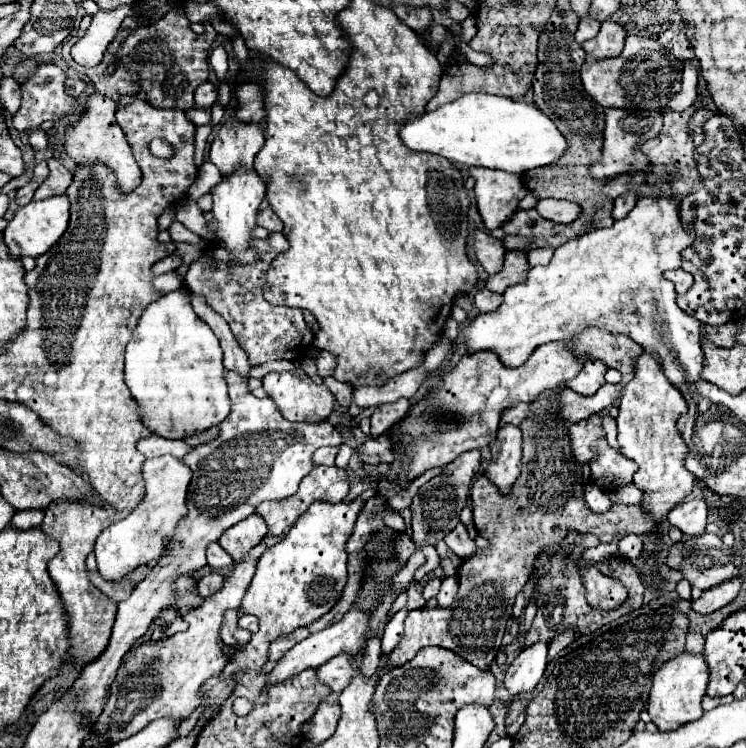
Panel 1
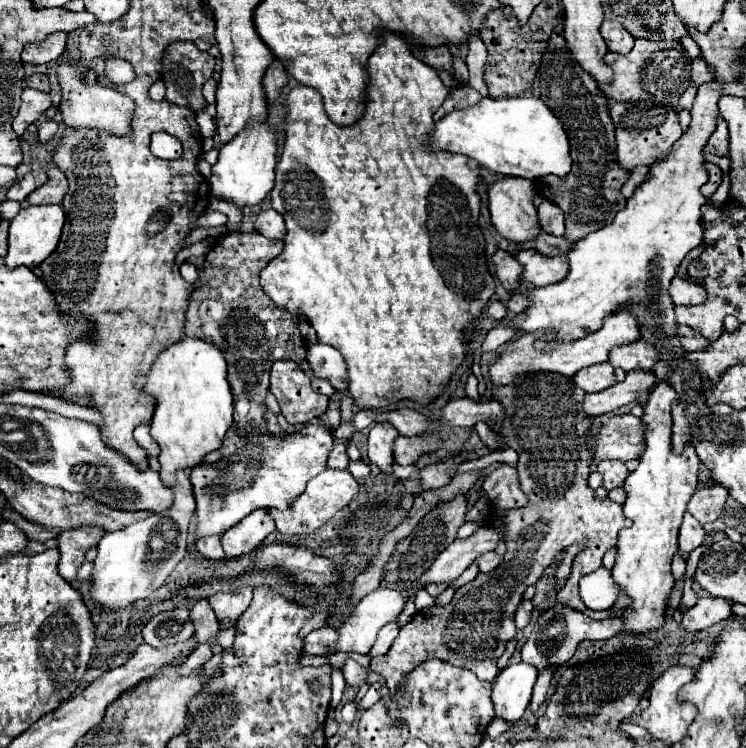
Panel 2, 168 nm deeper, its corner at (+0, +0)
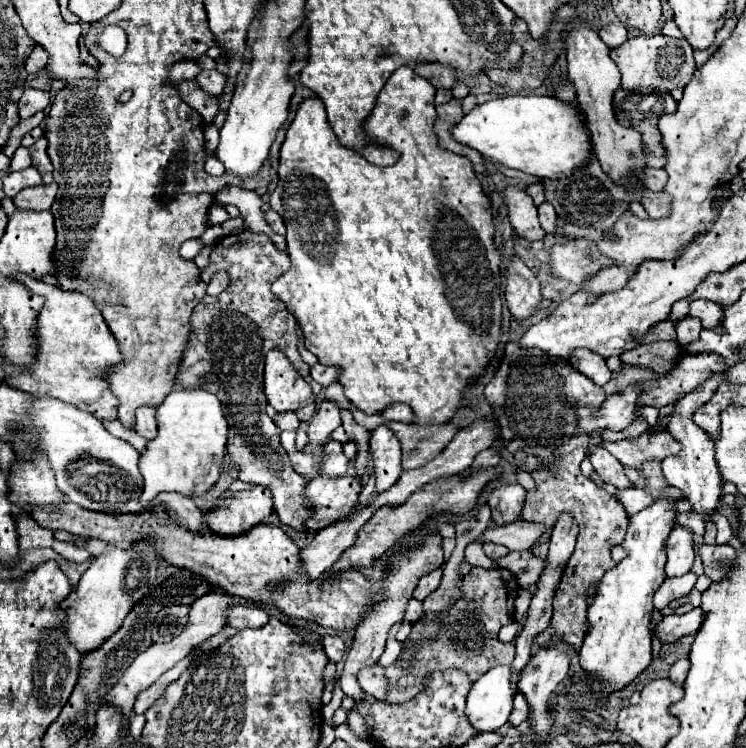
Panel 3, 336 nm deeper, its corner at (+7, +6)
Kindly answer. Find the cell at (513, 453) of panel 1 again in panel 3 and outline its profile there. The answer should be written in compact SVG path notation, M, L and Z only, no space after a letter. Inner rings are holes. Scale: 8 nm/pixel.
M502 484L494 488L488 498L492 520L496 524L508 524L512 520L518 520L524 498L526 498L526 490L520 484Z

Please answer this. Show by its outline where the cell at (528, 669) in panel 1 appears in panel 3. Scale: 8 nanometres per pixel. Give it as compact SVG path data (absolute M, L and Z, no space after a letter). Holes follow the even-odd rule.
M494 666L482 678L478 678L474 682L474 686L468 694L466 714L478 732L492 732L508 722L508 716L510 716L512 704L514 704L514 690L510 686L510 678L512 678L512 666Z

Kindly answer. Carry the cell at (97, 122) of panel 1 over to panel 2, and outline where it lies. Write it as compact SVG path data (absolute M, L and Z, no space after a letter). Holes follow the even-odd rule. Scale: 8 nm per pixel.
M65 52L61 64L57 66L57 80L59 80L61 92L63 92L63 100L61 100L63 122L67 126L101 128L101 130L109 130L109 132L115 132L121 136L129 134L129 124L133 118L135 102L109 86L101 86L99 82L93 82L93 84L85 82L85 70L73 66L71 62L73 62L73 58L69 56L69 52Z

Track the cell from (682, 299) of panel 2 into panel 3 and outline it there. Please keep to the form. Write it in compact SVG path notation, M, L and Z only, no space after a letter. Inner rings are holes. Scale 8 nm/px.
M692 300L690 302L690 316L696 316L702 320L704 328L720 328L720 320L724 316L722 306L710 302L710 300Z

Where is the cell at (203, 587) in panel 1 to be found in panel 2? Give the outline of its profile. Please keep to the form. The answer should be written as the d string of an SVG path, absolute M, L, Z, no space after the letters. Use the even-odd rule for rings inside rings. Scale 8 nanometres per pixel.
M243 588L237 594L221 594L219 592L219 594L215 594L215 596L209 598L209 604L213 606L215 614L219 612L217 618L221 622L221 628L235 626L235 622L243 614L243 610L251 604L251 590Z

